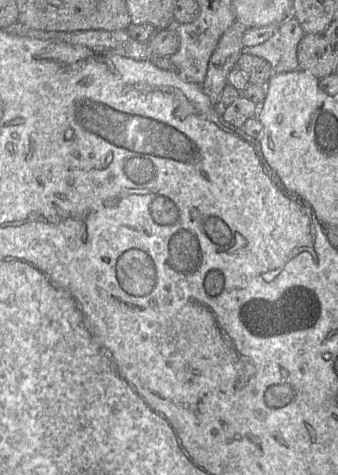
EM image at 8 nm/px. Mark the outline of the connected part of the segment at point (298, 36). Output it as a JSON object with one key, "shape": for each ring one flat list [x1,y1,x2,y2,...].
{"shape":[[288,17,268,40,259,45,244,47,244,52,267,60,274,73,296,71,300,69,297,47,304,34,298,20]]}

